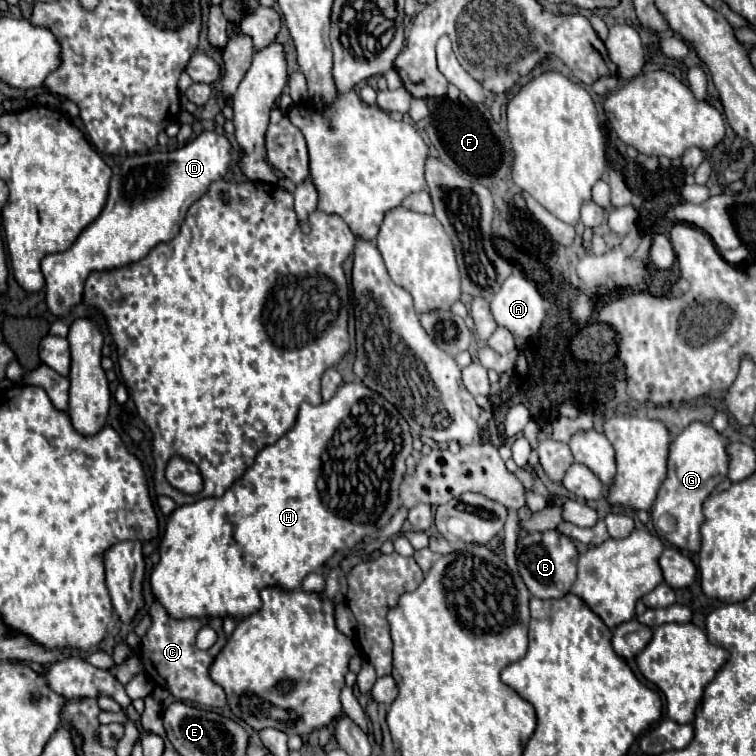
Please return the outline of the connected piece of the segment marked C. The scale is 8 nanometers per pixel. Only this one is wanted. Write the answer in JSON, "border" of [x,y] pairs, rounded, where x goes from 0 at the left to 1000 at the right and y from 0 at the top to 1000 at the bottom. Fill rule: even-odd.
{"border":[[[209,795],[198,803],[198,813],[201,813],[201,829],[188,843],[188,876],[193,877],[194,872],[198,872],[201,882],[209,888],[209,893],[217,898],[220,909],[225,911],[225,917],[233,925],[254,927],[254,930],[262,930],[262,933],[270,933],[270,935],[296,935],[299,933],[299,917],[275,893],[275,885],[283,877],[283,869],[299,853],[299,840],[294,835],[294,816],[283,816],[283,819],[262,819],[262,816],[230,819],[230,816],[222,813],[222,808]],[[270,827],[278,827],[288,837],[288,848],[275,861],[265,861],[257,853],[257,843]]]}

